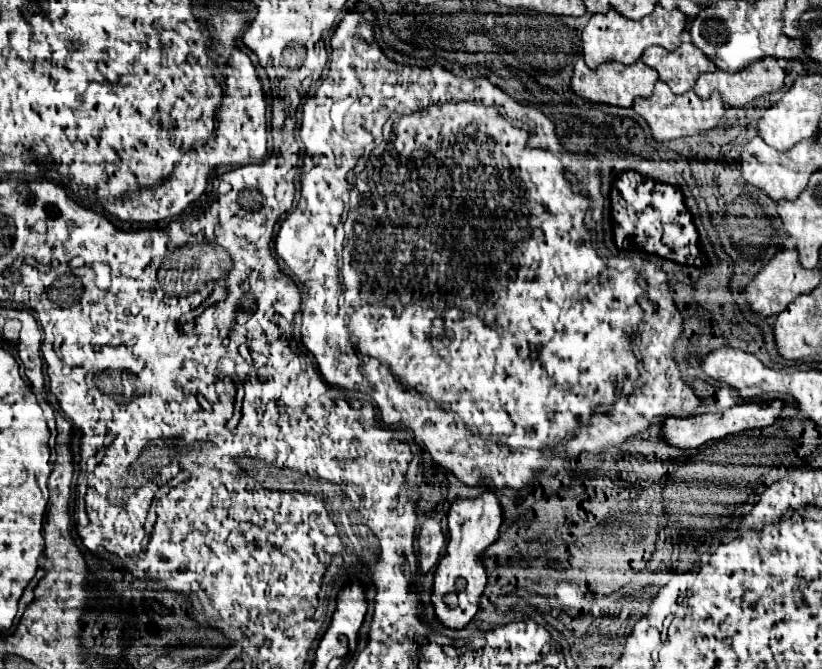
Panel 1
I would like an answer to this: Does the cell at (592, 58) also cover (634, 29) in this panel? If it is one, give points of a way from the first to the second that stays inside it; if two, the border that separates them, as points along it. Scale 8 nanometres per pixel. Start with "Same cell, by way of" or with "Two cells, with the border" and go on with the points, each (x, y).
Same cell, by way of (616, 45)

